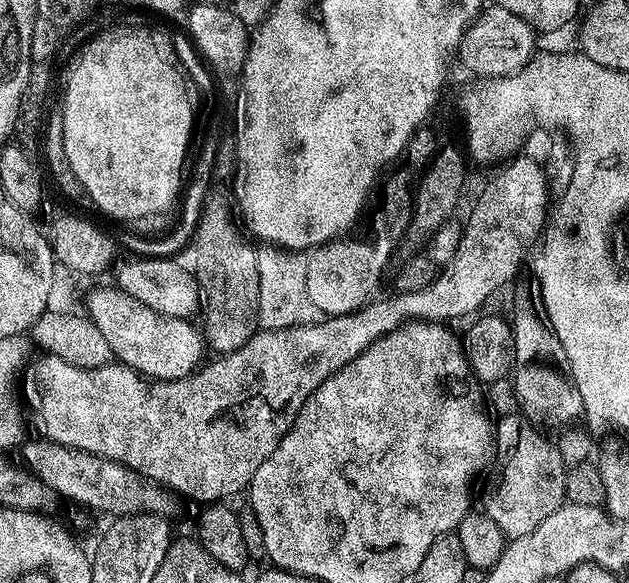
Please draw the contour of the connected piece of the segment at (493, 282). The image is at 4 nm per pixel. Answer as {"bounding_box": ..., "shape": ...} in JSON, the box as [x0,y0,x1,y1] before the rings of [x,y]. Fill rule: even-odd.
{"bounding_box":[21,157,549,504],"shape":[[[512,157],[504,165],[508,166],[496,178],[489,179],[487,187],[476,196],[475,203],[472,204],[471,211],[468,212],[467,218],[465,217],[465,221],[463,222],[461,244],[457,244],[457,252],[453,256],[453,260],[442,267],[442,270],[436,275],[433,284],[420,290],[414,290],[413,292],[394,292],[395,294],[381,299],[380,302],[375,302],[376,300],[368,301],[366,305],[360,306],[358,310],[353,311],[351,314],[324,317],[320,321],[314,322],[313,324],[305,324],[304,326],[290,326],[289,328],[281,328],[280,330],[259,330],[245,345],[237,348],[237,352],[216,357],[214,359],[216,362],[209,363],[210,361],[208,361],[206,364],[200,365],[199,369],[187,378],[174,378],[168,382],[160,382],[158,380],[148,381],[143,375],[132,370],[130,366],[124,366],[122,364],[110,364],[93,368],[92,370],[86,370],[85,368],[77,368],[72,366],[72,364],[67,364],[65,360],[59,358],[43,356],[40,362],[38,360],[32,361],[21,376],[21,392],[25,397],[26,405],[28,402],[31,405],[32,412],[35,413],[36,428],[43,433],[40,435],[46,441],[56,442],[74,450],[84,450],[90,454],[96,454],[102,458],[119,462],[123,466],[128,466],[133,472],[137,472],[154,482],[159,482],[161,485],[167,487],[168,490],[174,490],[176,495],[182,496],[184,499],[186,499],[185,497],[192,498],[193,501],[199,502],[198,504],[219,504],[224,500],[231,500],[227,498],[233,497],[238,490],[246,491],[250,487],[257,468],[261,468],[261,464],[273,452],[273,448],[277,448],[277,444],[281,444],[285,432],[289,432],[293,420],[301,412],[301,408],[305,404],[307,397],[326,378],[333,376],[333,372],[345,368],[345,364],[349,364],[349,360],[361,356],[361,352],[365,352],[365,348],[369,348],[369,344],[373,344],[383,334],[393,332],[398,326],[403,325],[404,322],[420,320],[423,322],[442,322],[447,324],[452,321],[450,318],[463,318],[466,314],[471,313],[471,315],[474,315],[476,311],[483,308],[478,308],[478,306],[485,305],[502,286],[509,285],[508,287],[510,287],[516,281],[516,279],[514,280],[515,273],[522,266],[523,257],[526,256],[527,249],[531,245],[533,245],[532,247],[536,245],[537,239],[542,235],[545,229],[545,223],[549,218],[549,195],[547,193],[546,178],[543,175],[543,167],[538,161],[535,163],[531,158],[519,157]]]}

